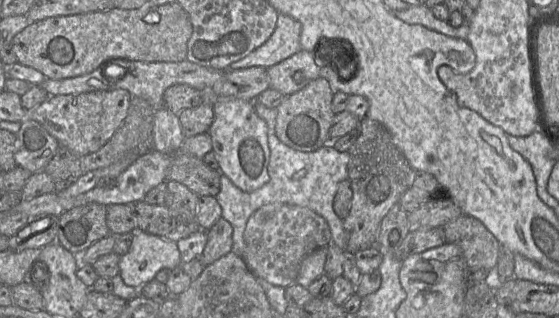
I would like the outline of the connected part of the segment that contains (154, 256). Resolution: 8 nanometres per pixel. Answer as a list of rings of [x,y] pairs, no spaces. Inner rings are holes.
[[[136,229],[129,251],[120,258],[119,274],[126,285],[139,289],[160,270],[173,270],[181,264],[176,242]]]

